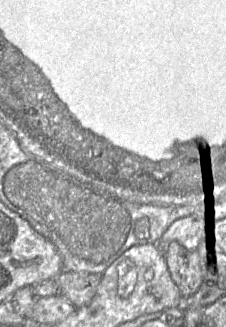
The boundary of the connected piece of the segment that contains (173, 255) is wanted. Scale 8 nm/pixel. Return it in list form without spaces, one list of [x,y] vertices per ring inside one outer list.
[[[172,241],[161,249],[171,279],[178,287],[181,296],[183,298],[191,296],[198,290],[203,278],[196,252],[177,241]]]

